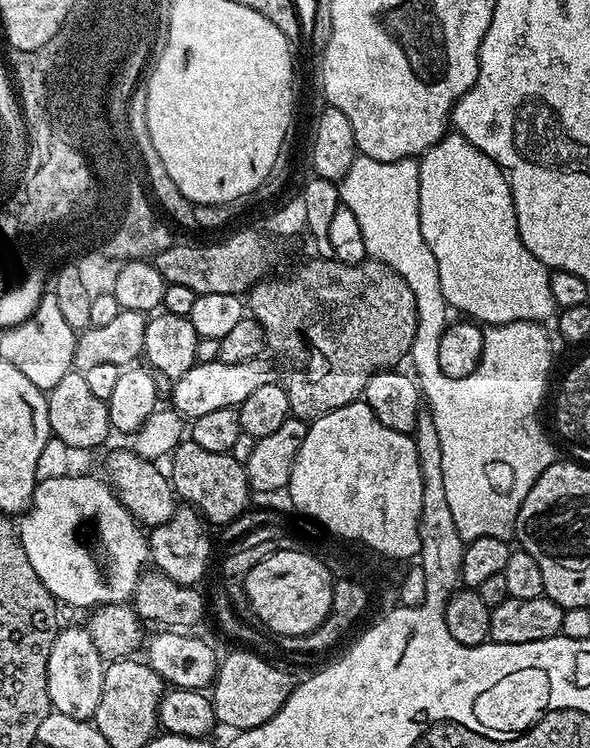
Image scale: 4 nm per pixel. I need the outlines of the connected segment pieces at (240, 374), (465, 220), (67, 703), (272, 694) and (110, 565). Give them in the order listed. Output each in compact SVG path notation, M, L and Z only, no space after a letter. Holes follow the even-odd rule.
M264 358L247 360L246 362L234 362L227 364L220 359L205 364L195 364L182 378L178 378L171 385L171 407L189 421L194 421L202 414L210 414L213 410L223 408L239 408L258 386L266 386L273 383L272 368L264 361Z
M446 134L433 148L419 157L420 221L422 238L434 254L438 282L442 286L444 303L449 309L465 312L465 317L484 326L510 322L548 322L557 315L554 294L550 294L550 270L526 246L518 234L518 218L514 214L512 188L504 171L490 157L482 154L467 138Z
M61 627L50 646L48 659L48 693L52 708L62 714L70 714L70 718L92 720L98 710L98 702L102 698L105 667L105 657L97 651L87 627Z
M232 652L219 661L210 685L210 699L221 725L245 732L254 726L262 726L262 722L270 722L270 718L282 710L286 698L290 698L293 687L291 674L275 668L270 661L252 652Z
M48 476L45 480L43 477L18 524L20 545L26 550L26 558L30 558L30 566L34 566L34 574L38 574L42 586L46 586L61 605L95 610L102 604L131 601L136 583L150 560L148 536L116 496L112 485L101 480L92 476ZM88 576L101 576L108 584L88 584Z

